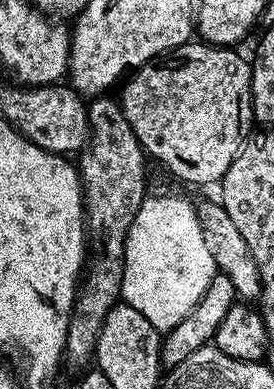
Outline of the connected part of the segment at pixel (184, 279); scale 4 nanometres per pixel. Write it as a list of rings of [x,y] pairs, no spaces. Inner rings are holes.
[[[151,194],[140,205],[126,238],[122,299],[144,313],[159,333],[172,330],[204,297],[216,268],[204,241],[195,204],[178,195]]]

